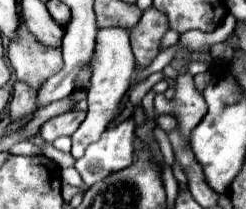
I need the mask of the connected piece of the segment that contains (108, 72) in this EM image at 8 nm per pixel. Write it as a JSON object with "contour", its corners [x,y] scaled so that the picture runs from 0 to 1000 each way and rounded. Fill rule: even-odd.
{"contour":[[[435,129],[394,148],[394,196],[386,196],[386,244],[378,244],[378,359],[370,359],[370,407],[354,435],[362,474],[362,522],[346,579],[321,598],[321,617],[297,636],[297,703],[289,742],[321,761],[346,722],[346,703],[411,656],[411,636],[435,617],[435,598],[492,550],[492,474],[524,426],[533,359],[541,359],[541,254],[524,225],[524,148],[484,139],[484,129]]]}

